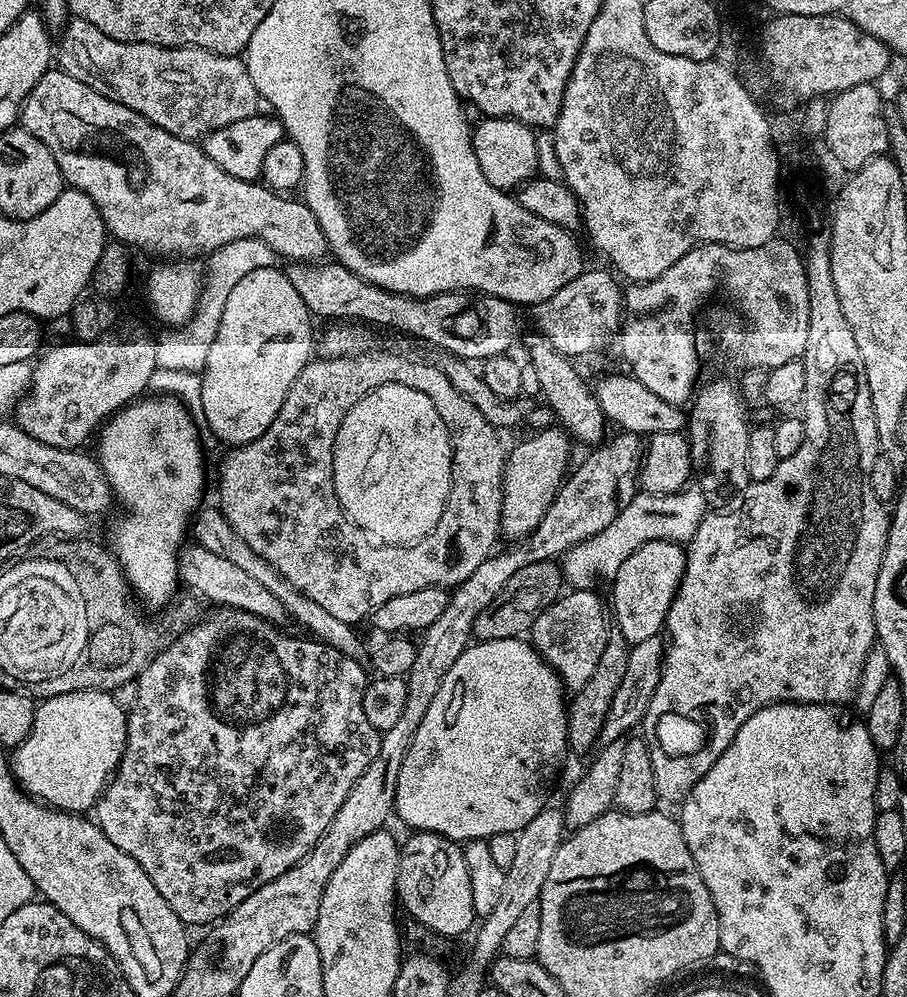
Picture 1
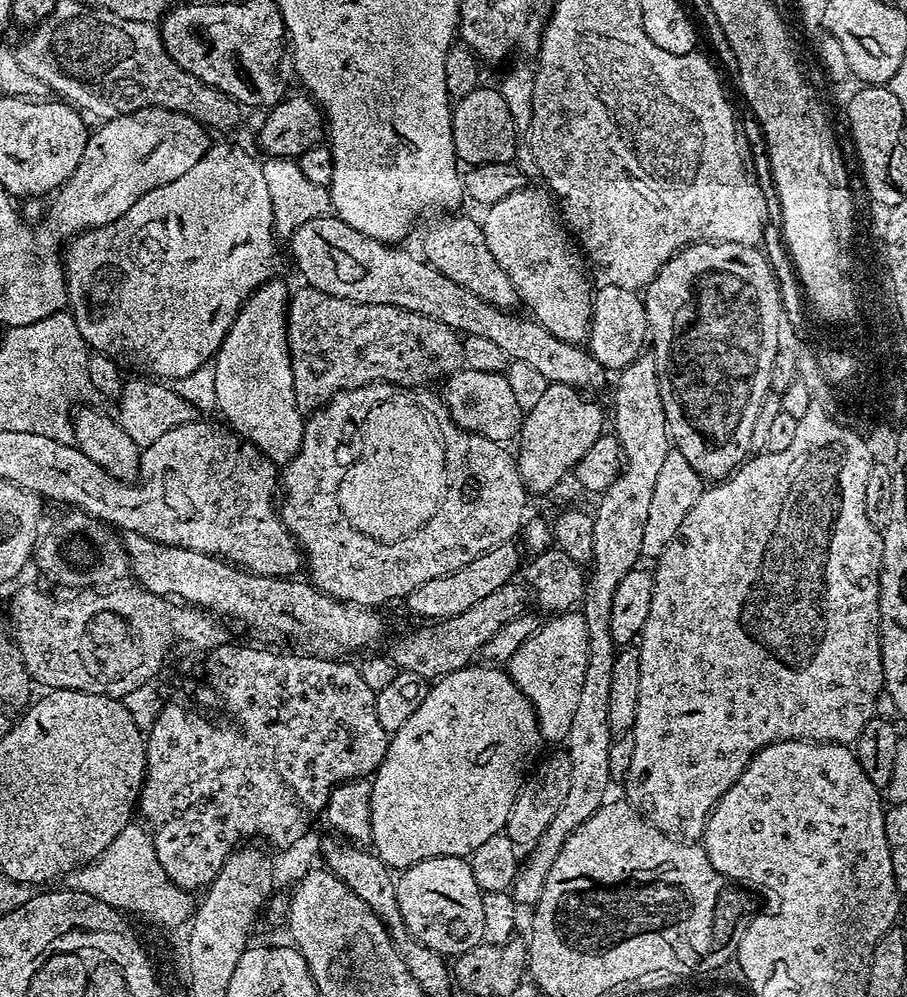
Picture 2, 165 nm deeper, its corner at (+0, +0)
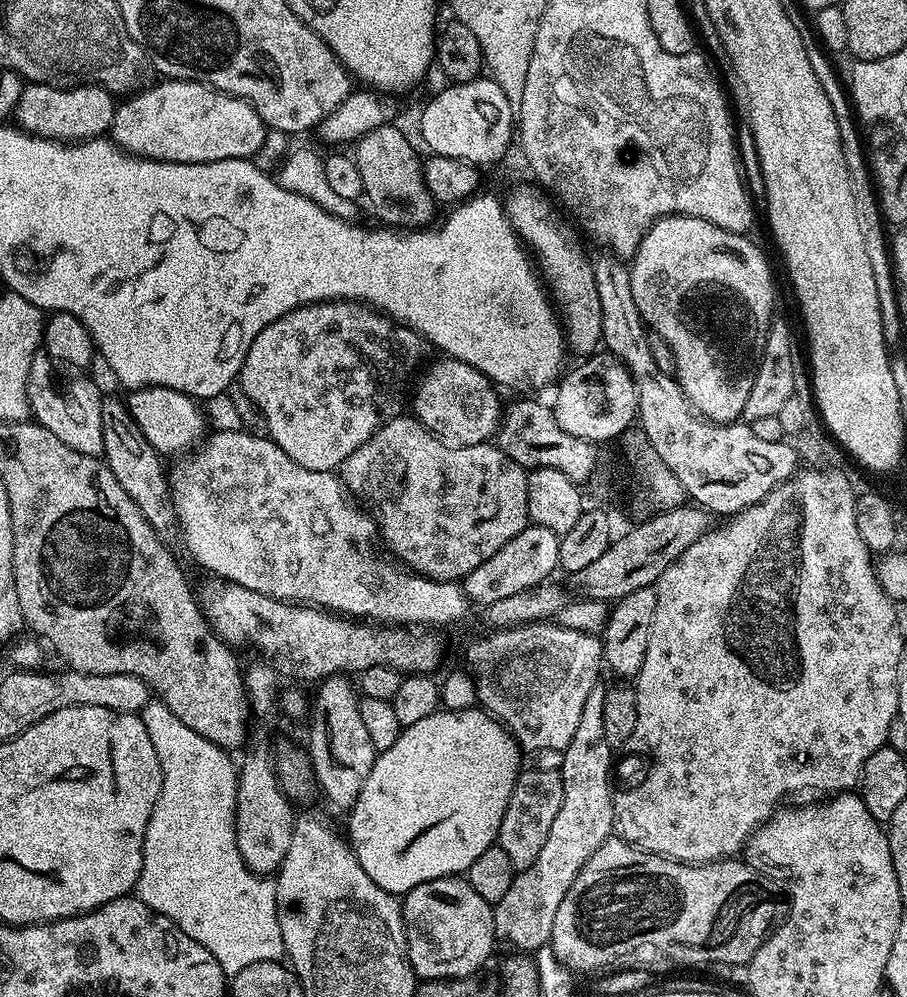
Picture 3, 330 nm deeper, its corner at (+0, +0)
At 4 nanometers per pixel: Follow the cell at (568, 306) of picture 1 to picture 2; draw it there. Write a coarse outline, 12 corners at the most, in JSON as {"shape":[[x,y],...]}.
{"shape":[[595,291],[586,344],[607,371],[643,353],[649,334],[639,293]]}

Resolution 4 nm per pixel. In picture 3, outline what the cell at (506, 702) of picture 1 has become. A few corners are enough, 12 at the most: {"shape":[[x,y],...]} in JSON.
{"shape":[[479,706],[377,755],[346,839],[379,888],[467,873],[522,749]]}

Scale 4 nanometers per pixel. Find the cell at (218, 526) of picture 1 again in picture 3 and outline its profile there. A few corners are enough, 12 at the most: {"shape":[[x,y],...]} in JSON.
{"shape":[[37,350],[31,419],[78,454],[103,457],[102,391],[72,380],[59,396],[53,357]]}

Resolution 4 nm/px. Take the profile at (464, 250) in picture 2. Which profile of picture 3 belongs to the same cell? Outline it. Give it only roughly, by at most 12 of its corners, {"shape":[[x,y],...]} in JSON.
{"shape":[[395,123],[355,141],[381,225],[433,223],[422,156]]}

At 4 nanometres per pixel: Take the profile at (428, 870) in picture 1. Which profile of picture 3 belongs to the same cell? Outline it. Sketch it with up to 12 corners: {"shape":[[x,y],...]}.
{"shape":[[459,875],[403,893],[420,980],[474,976],[497,943]]}

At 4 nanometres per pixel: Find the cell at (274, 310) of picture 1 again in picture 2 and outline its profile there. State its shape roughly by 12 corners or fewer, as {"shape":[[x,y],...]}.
{"shape":[[273,278],[216,351],[216,407],[273,464],[292,461],[290,288]]}

